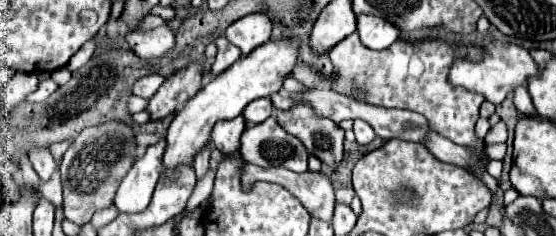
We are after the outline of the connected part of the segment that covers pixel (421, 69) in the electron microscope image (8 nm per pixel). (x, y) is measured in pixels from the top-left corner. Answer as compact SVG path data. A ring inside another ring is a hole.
M351 33L329 51L329 57L337 73L341 75L335 83L337 93L345 93L351 87L359 87L367 91L365 95L367 103L387 109L397 107L417 111L427 117L431 129L437 131L439 135L447 137L457 145L475 147L477 137L473 129L479 119L479 107L483 103L483 97L465 89L451 87L447 83L447 73L457 57L467 55L471 59L477 59L479 53L481 49L475 45L451 47L441 41L421 41L421 43L395 41L391 47L383 51L371 51L361 45L357 33Z

